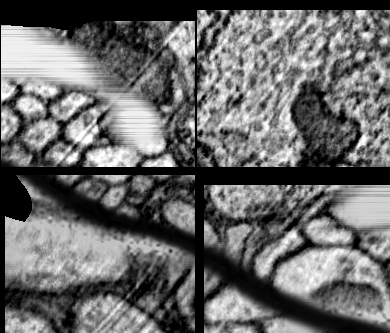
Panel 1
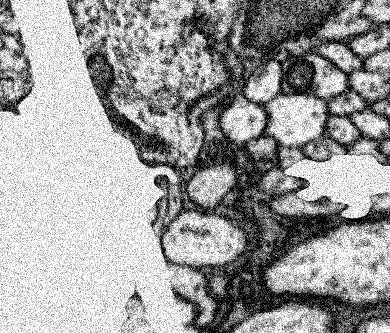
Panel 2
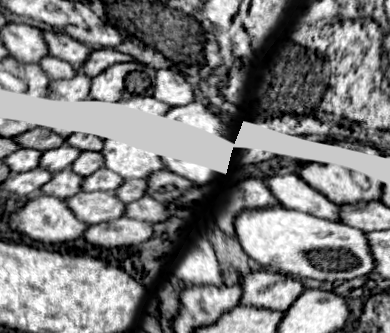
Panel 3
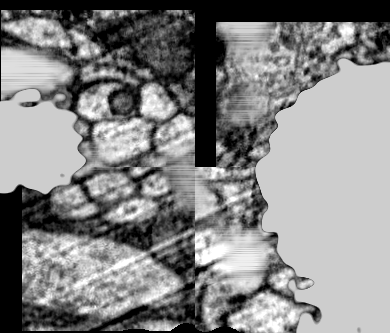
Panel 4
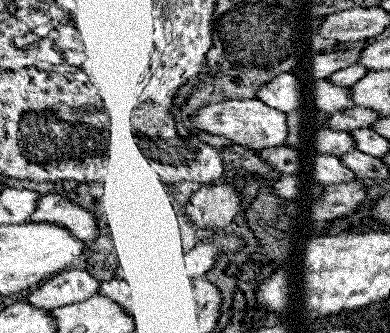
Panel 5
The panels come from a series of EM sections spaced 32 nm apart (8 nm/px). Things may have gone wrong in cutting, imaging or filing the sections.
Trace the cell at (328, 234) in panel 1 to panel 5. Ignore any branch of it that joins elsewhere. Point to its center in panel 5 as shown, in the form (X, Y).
(16, 204)

